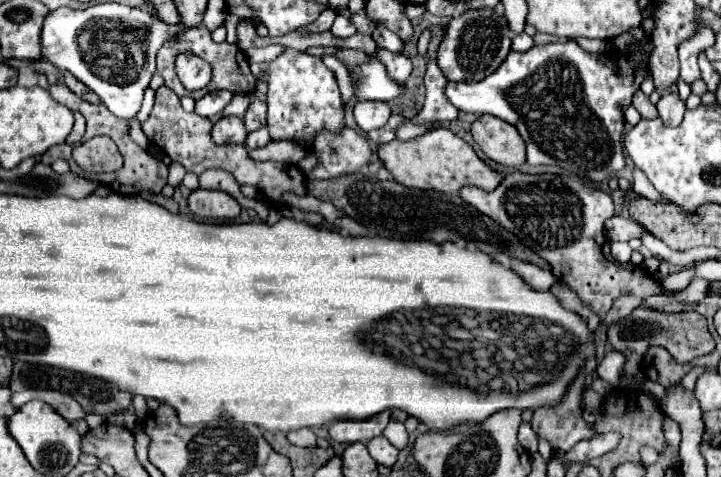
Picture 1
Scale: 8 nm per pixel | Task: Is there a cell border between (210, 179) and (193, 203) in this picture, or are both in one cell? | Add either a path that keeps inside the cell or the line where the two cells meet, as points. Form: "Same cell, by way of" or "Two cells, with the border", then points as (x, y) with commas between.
Two cells, with the border (200, 188), (225, 191), (226, 193), (232, 195), (234, 199), (236, 199), (236, 201), (241, 205), (241, 208)

